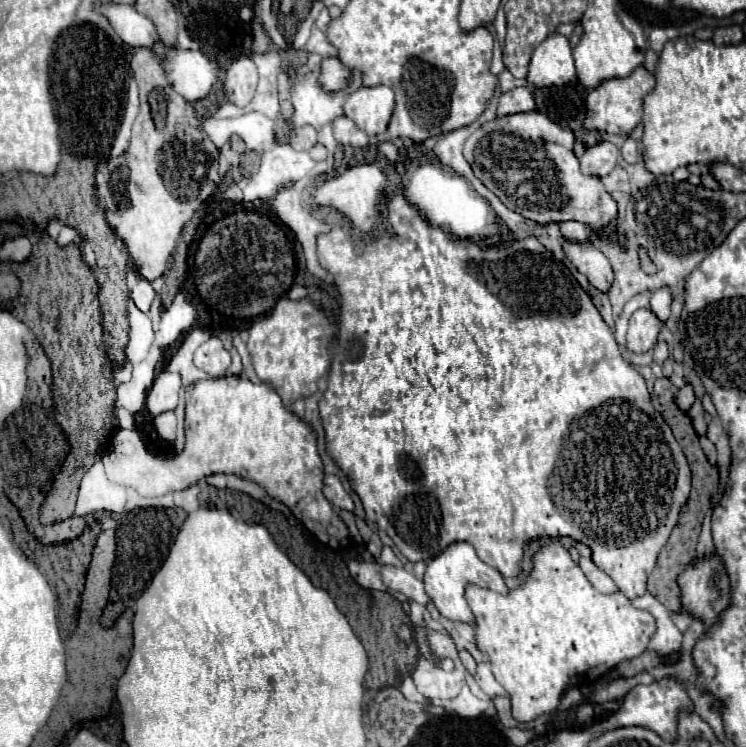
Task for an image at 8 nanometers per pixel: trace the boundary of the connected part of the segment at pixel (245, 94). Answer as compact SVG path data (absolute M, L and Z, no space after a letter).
M240 55L226 69L224 93L228 95L228 99L234 105L246 107L252 101L252 97L254 97L256 83L258 83L258 73L256 73L254 61L250 57L246 57L246 55Z

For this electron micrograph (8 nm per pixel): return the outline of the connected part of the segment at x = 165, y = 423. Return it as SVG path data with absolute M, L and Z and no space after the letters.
M174 411L156 415L156 417L154 417L154 425L156 425L158 435L160 435L164 441L168 441L168 443L174 441L174 437L176 437L176 415L174 415Z

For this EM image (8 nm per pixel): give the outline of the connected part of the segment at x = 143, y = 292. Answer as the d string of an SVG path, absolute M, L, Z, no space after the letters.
M140 279L140 285L136 287L136 291L132 293L132 299L134 299L134 303L136 301L144 301L144 305L148 303L148 307L150 307L150 303L152 303L152 299L156 297L156 291L148 285L148 281L146 279Z

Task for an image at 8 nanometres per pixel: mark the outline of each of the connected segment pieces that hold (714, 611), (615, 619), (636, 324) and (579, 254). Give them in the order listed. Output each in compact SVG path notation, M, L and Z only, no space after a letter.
M718 555L690 565L680 573L678 585L682 589L684 611L702 619L704 625L712 625L728 607L728 575Z
M558 541L544 545L534 555L534 569L518 589L500 595L490 589L468 585L466 599L476 615L476 643L488 653L496 681L510 693L512 715L518 721L532 721L542 713L552 713L568 687L592 687L620 661L642 655L656 631L654 617L648 611L632 607L624 593L598 593Z
M638 309L630 317L630 327L628 327L628 349L634 353L646 353L648 349L654 347L658 331L664 327L662 321L650 311L650 309Z
M560 239L562 241L562 251L564 255L576 265L576 269L586 275L590 279L590 283L600 289L606 291L612 285L614 273L610 267L610 261L606 259L606 255L592 243L576 243L576 241L568 241L568 239Z

